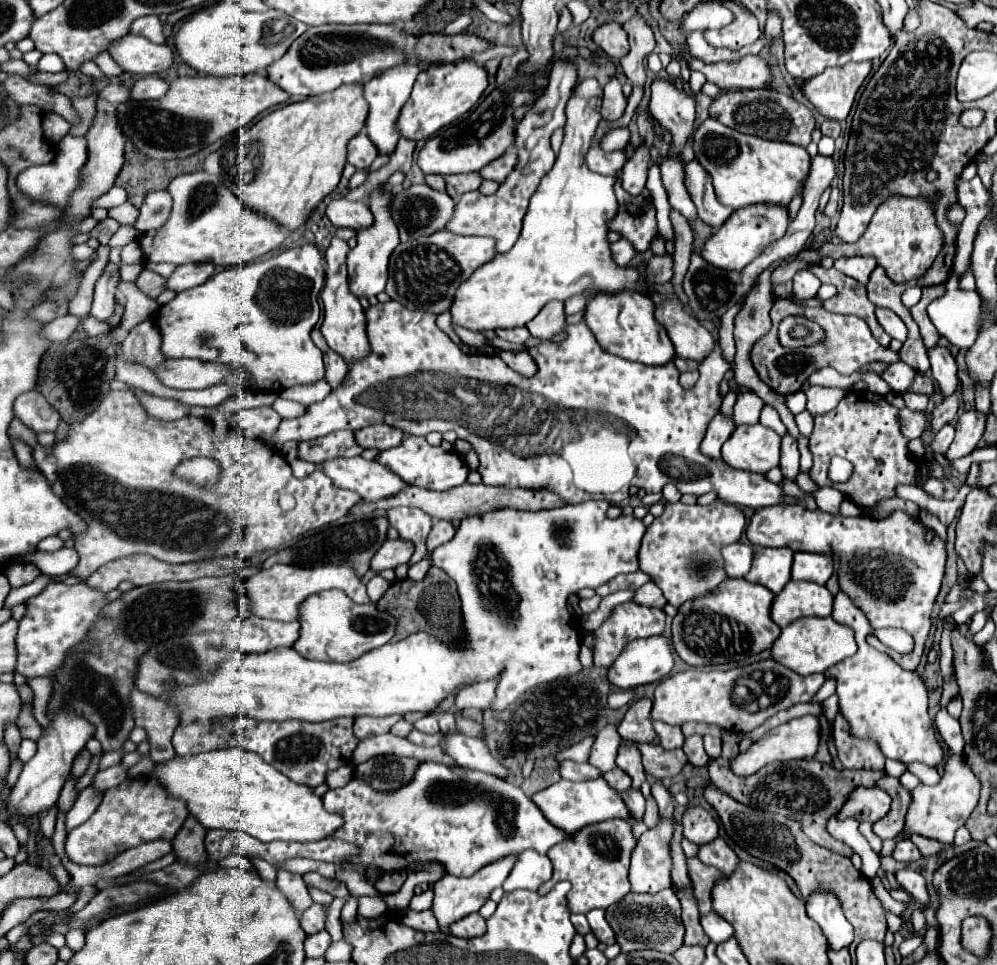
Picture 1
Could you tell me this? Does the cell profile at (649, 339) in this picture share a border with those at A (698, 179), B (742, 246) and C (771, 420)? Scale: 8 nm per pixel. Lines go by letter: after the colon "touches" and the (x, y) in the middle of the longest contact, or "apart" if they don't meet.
A: apart
B: apart
C: apart

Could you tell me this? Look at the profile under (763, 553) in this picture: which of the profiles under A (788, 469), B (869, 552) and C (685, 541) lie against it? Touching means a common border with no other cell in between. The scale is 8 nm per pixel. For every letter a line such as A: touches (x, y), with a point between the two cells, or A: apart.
A: apart
B: touches (774, 547)
C: apart

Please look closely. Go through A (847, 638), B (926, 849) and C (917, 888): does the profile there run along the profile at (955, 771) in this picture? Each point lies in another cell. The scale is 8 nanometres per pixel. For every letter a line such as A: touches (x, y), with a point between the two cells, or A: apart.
A: apart
B: touches (928, 837)
C: apart

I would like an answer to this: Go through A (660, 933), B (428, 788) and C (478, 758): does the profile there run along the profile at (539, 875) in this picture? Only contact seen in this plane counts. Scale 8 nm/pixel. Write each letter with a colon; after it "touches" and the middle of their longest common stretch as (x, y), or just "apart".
A: apart
B: touches (534, 851)
C: apart

